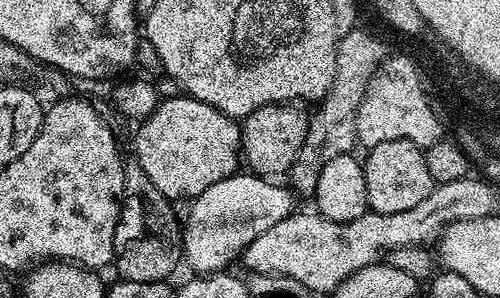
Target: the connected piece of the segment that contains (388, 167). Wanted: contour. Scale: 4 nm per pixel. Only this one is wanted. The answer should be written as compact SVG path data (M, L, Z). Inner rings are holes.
M386 140L367 151L368 159L363 159L366 176L366 196L368 209L373 214L393 214L406 212L406 208L415 208L422 204L434 188L430 172L426 168L424 150L410 140Z

